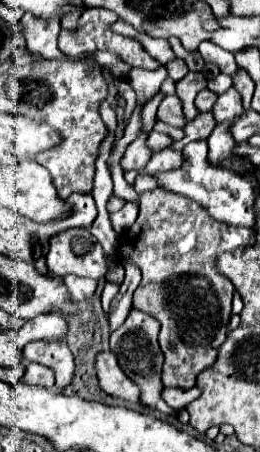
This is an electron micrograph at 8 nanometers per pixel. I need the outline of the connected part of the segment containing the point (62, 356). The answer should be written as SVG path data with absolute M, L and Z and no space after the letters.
M37 340L37 342L31 342L23 350L23 358L55 370L55 378L57 378L59 388L67 386L73 378L73 368L75 368L73 354L69 352L65 340L51 340L51 342L49 340Z

